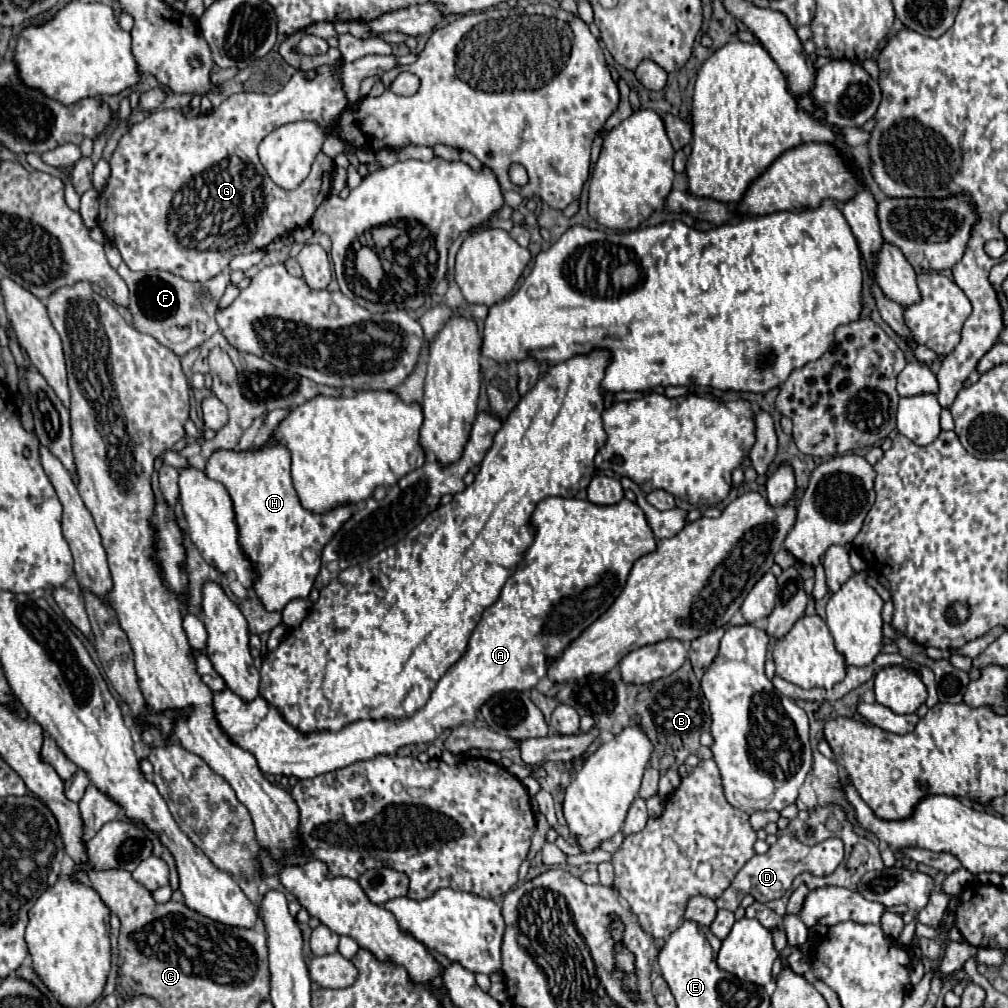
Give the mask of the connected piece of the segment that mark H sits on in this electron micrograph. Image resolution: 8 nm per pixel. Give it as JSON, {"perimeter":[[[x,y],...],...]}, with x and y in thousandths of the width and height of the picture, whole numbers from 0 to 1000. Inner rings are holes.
{"perimeter":[[[278,440],[270,444],[258,442],[246,448],[216,446],[204,458],[202,466],[210,476],[218,478],[230,494],[238,544],[250,560],[256,560],[256,573],[250,585],[260,601],[266,607],[278,607],[288,595],[306,593],[317,565],[317,548],[323,536],[335,528],[351,504],[343,500],[325,510],[302,506],[288,474],[288,448]],[[302,546],[310,548],[312,554],[304,556]]]}

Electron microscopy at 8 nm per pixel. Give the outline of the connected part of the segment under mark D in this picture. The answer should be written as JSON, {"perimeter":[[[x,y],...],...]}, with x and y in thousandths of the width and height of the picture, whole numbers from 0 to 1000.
{"perimeter":[[[778,827],[772,831],[772,835],[768,839],[764,839],[764,843],[756,849],[746,849],[738,861],[730,867],[730,871],[726,873],[726,877],[718,883],[716,889],[710,891],[710,899],[712,901],[720,901],[720,903],[730,903],[736,895],[738,889],[746,887],[752,895],[764,895],[764,893],[770,893],[774,891],[782,881],[784,881],[784,875],[798,863],[810,867],[810,869],[817,869],[817,867],[825,867],[831,857],[835,855],[837,851],[837,837],[835,833],[831,831],[823,831],[823,833],[817,833],[815,837],[810,837],[810,839],[800,839],[796,835],[790,833],[790,829],[786,827]]]}

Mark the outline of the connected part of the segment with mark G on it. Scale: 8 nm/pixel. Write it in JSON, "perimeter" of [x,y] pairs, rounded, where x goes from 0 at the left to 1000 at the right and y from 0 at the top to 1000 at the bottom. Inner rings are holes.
{"perimeter":[[[339,58],[331,65],[315,65],[313,75],[306,77],[304,71],[294,69],[286,83],[270,93],[232,93],[212,107],[208,113],[185,119],[181,109],[155,109],[141,121],[133,123],[119,139],[109,157],[111,173],[107,185],[99,192],[97,224],[107,238],[115,240],[123,260],[129,268],[167,268],[188,280],[204,280],[216,270],[224,268],[228,258],[238,252],[236,244],[242,244],[242,252],[252,250],[268,242],[282,230],[302,226],[308,222],[313,206],[323,198],[329,185],[331,159],[323,153],[315,153],[306,177],[292,188],[280,188],[264,173],[256,159],[256,143],[270,129],[284,121],[312,119],[319,125],[327,125],[331,115],[343,107],[343,91],[335,77]]]}

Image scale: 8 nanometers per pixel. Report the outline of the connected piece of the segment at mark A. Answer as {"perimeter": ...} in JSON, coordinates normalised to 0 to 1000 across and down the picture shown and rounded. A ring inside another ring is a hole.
{"perimeter":[[[542,494],[532,502],[528,520],[534,526],[528,542],[500,579],[496,593],[478,609],[462,649],[440,669],[423,700],[409,712],[355,714],[337,726],[298,728],[258,690],[244,698],[222,683],[210,687],[210,702],[216,720],[234,740],[254,752],[262,768],[296,770],[302,774],[375,748],[391,748],[403,738],[429,736],[442,722],[468,718],[476,698],[490,687],[520,687],[530,683],[534,675],[542,671],[542,653],[556,651],[569,633],[605,603],[617,587],[627,560],[635,552],[651,546],[651,534],[637,504],[623,494],[607,502],[593,502],[573,494]]]}

